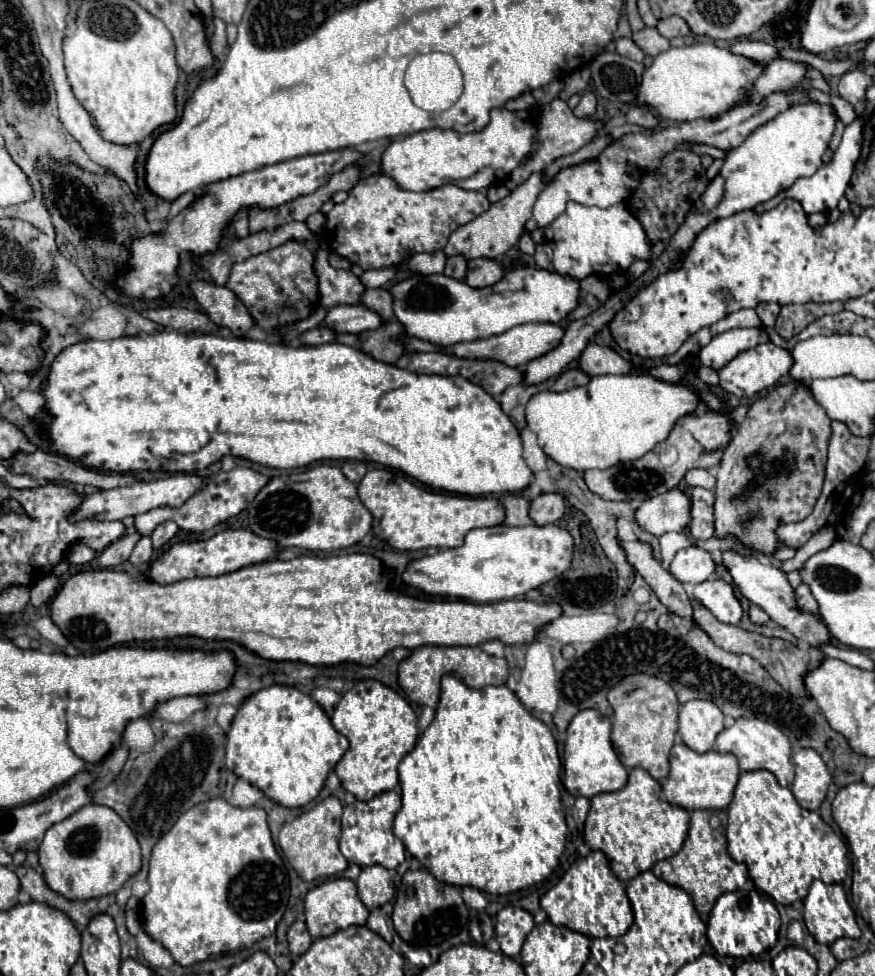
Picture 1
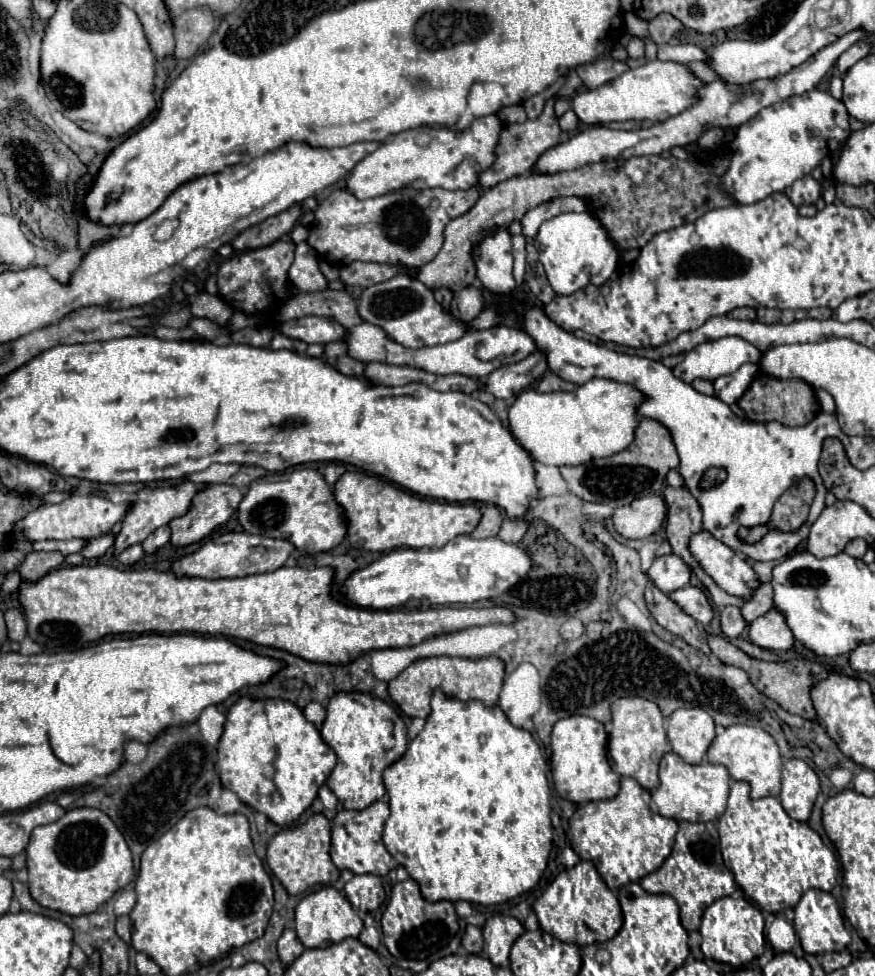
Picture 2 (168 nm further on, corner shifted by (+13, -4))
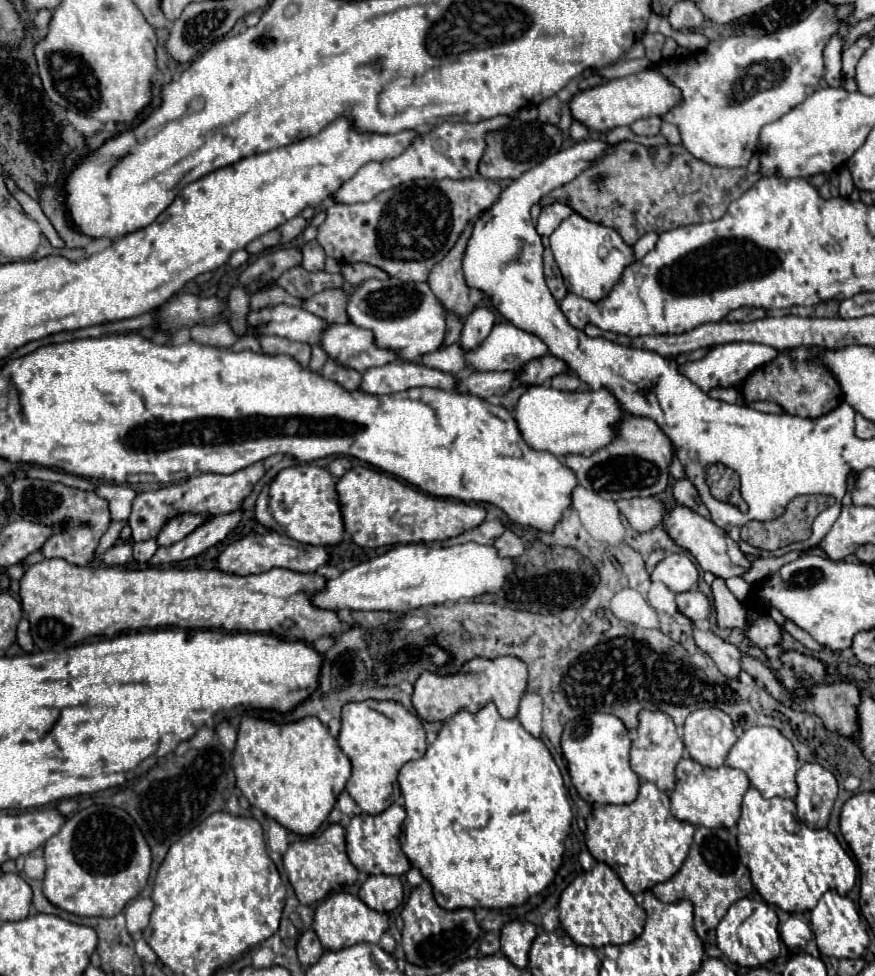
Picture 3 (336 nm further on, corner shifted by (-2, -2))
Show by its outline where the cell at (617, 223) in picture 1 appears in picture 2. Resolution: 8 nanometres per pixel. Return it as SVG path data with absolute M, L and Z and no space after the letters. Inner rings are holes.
M589 211L561 213L545 221L535 237L535 247L539 251L539 261L545 267L545 275L559 295L571 295L589 283L605 283L619 263L619 249L615 241Z

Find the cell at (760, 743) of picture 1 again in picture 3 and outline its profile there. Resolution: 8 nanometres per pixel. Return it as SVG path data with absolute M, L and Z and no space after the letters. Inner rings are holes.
M752 727L744 731L744 735L736 741L736 745L730 749L726 757L728 767L742 769L750 785L762 793L762 797L786 797L794 799L796 797L796 771L798 771L798 759L796 759L796 749L794 745L778 731L772 727Z

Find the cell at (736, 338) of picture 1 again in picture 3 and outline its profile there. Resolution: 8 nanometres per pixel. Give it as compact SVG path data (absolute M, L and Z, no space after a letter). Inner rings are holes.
M724 343L724 345L716 345L714 349L710 349L710 353L704 359L688 361L680 365L678 369L684 377L688 377L694 385L698 385L704 393L708 393L714 387L734 387L738 381L748 377L752 369L758 369L760 365L766 365L768 361L772 361L776 353L778 353L776 349L768 345L760 345L760 343Z

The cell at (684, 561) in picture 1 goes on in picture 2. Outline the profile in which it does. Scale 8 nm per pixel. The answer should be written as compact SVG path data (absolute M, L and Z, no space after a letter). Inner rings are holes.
M671 553L671 555L657 557L655 563L651 565L651 569L647 571L647 575L663 593L673 593L673 591L689 585L691 569L685 565L685 561L681 557Z

